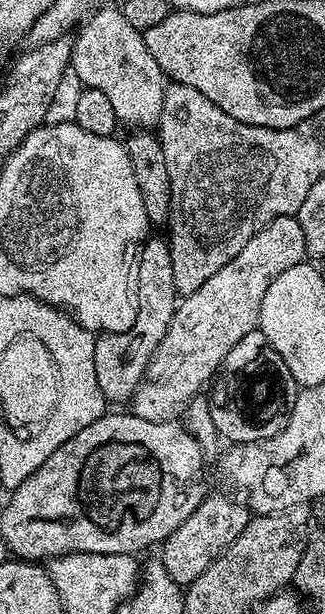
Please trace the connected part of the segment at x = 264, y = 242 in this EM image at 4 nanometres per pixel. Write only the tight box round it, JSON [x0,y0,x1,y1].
[133,216,305,421]

